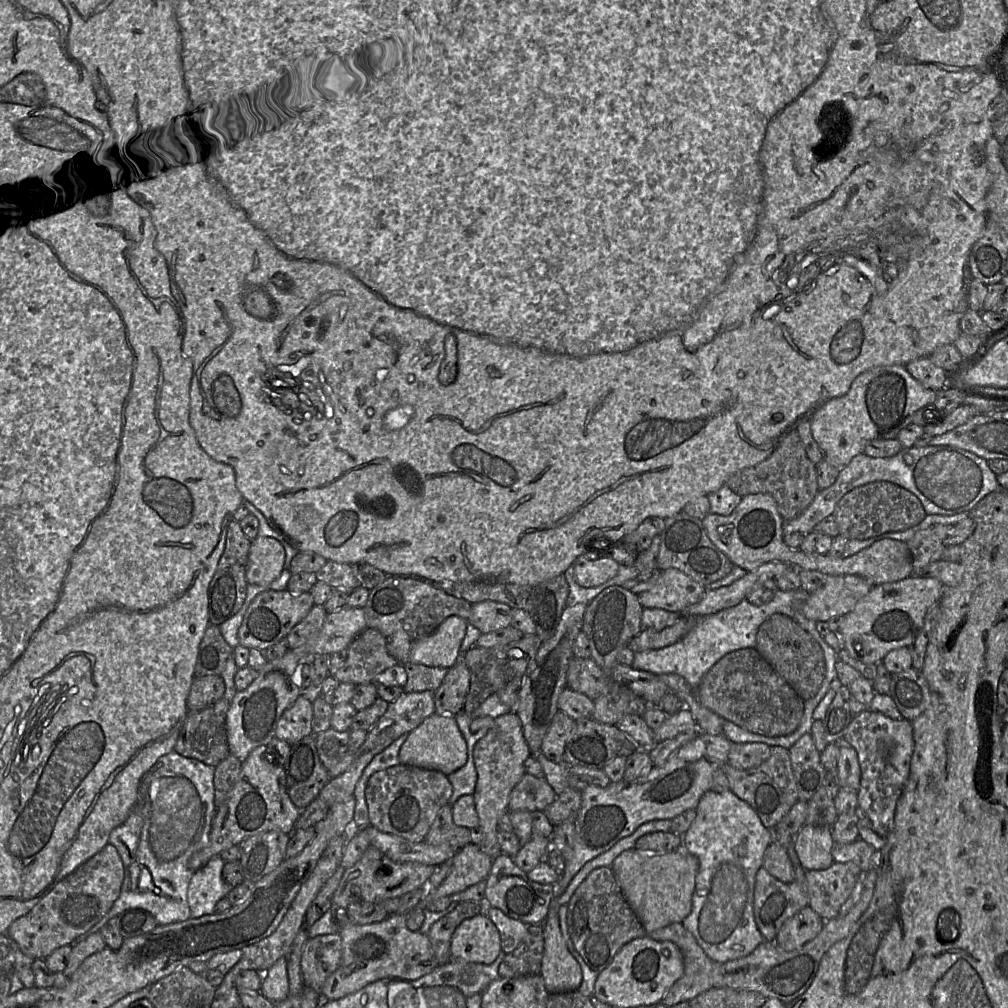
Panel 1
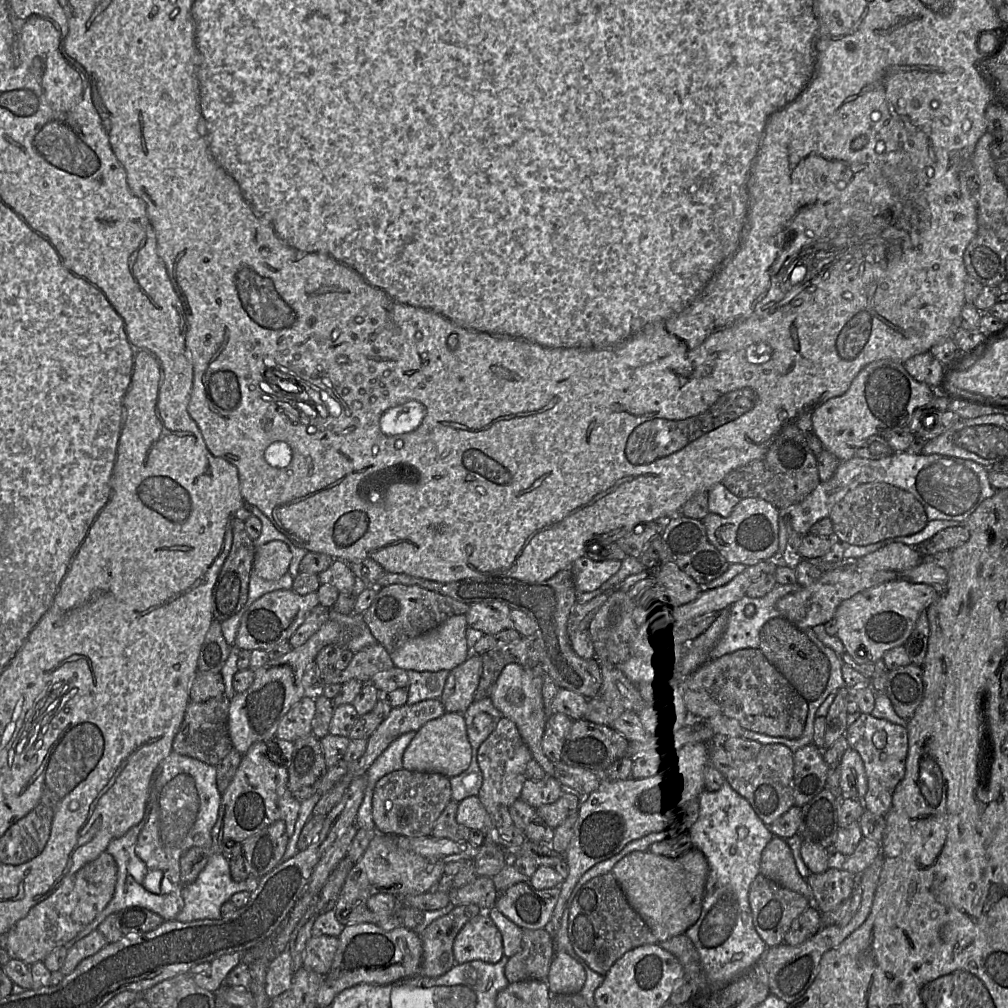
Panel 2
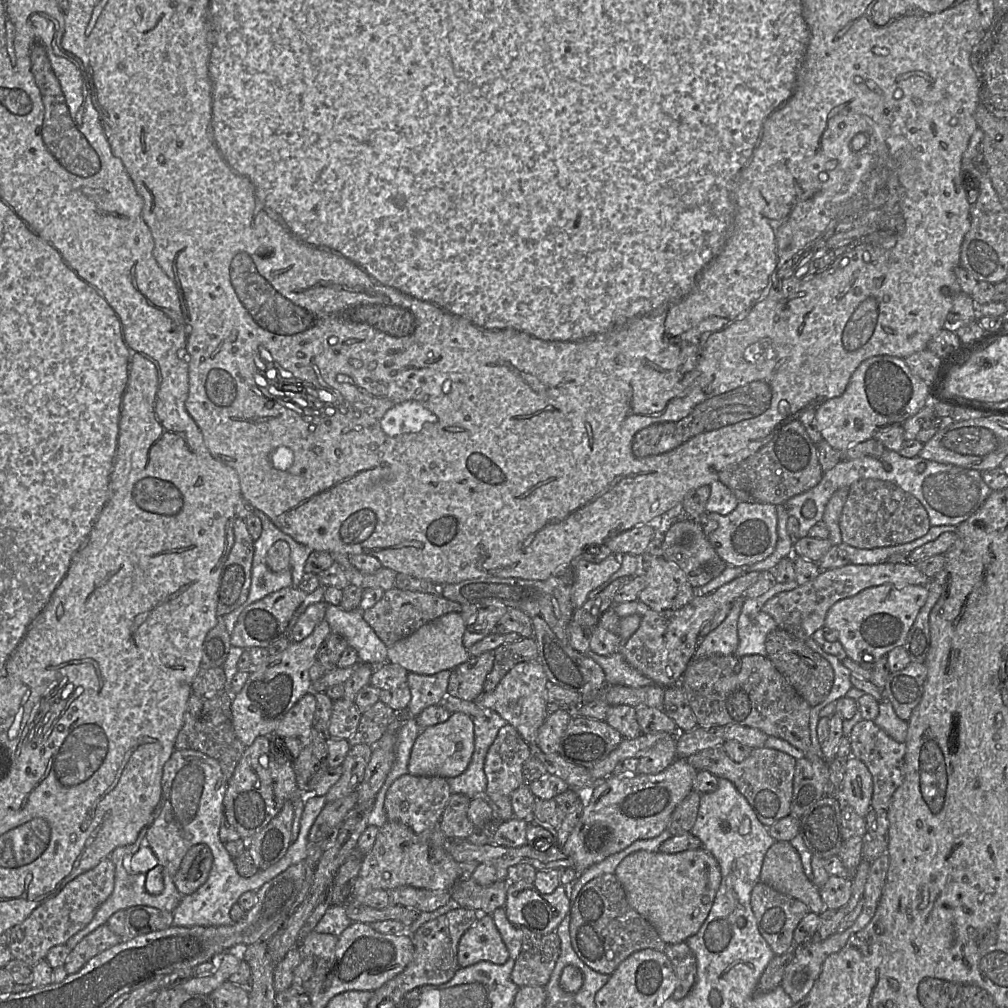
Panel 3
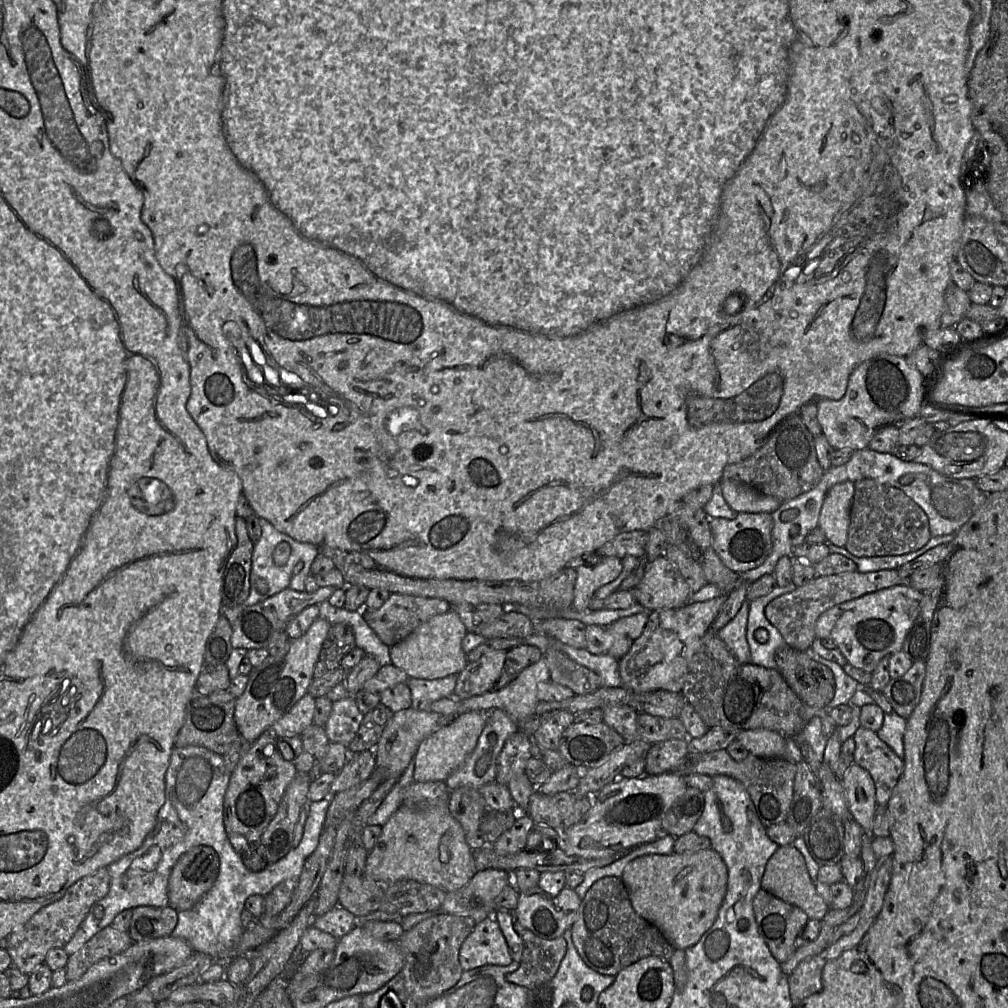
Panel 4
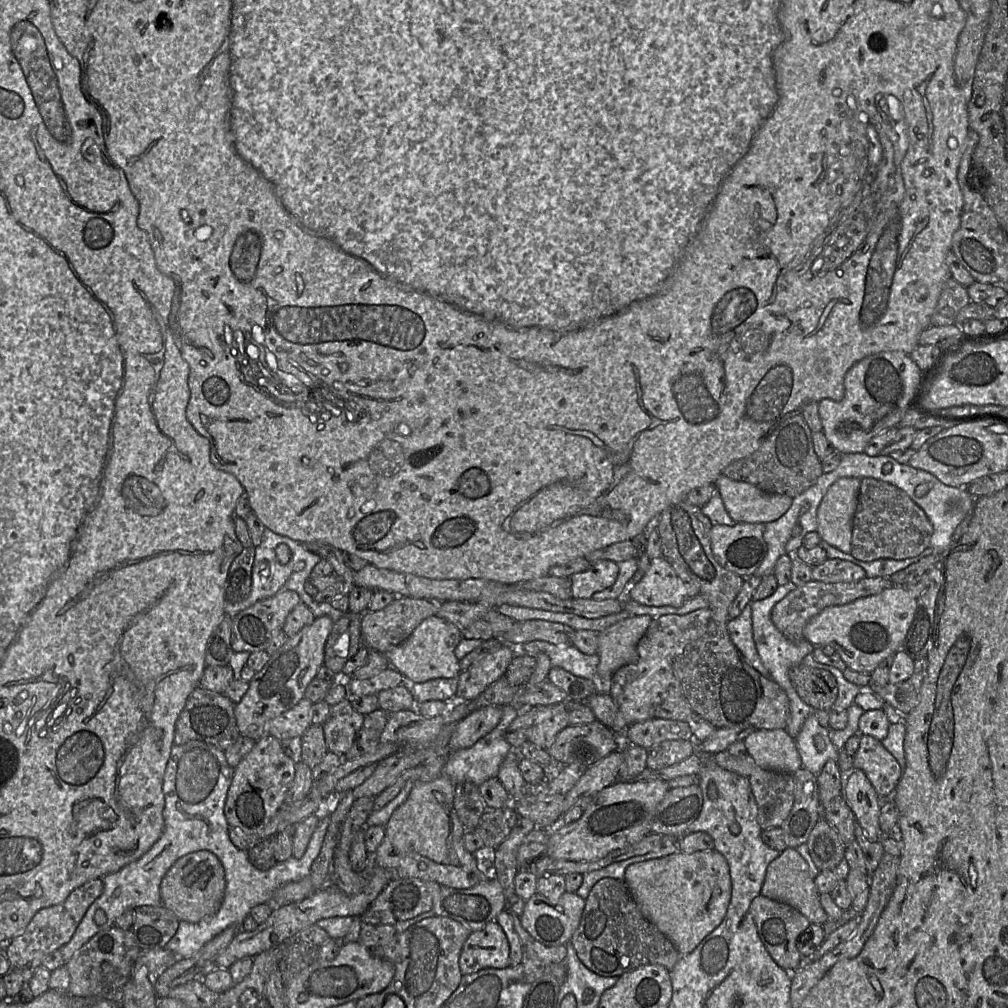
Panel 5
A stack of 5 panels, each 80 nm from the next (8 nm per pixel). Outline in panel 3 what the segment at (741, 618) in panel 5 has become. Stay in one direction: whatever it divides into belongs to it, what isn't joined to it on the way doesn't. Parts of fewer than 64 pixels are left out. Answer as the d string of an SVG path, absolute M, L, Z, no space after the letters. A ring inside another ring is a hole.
M744 598L735 600L725 620L700 640L694 658L704 658L712 655L734 655L739 643L737 623L743 601Z

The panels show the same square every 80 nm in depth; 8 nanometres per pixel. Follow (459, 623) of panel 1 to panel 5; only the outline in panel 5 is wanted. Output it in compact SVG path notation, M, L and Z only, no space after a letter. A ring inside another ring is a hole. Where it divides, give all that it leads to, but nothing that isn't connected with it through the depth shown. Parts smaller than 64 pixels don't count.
M431 615L425 618L403 643L385 655L390 666L400 672L408 683L420 683L436 678L457 678L461 670L454 651L462 638L457 626L437 615Z

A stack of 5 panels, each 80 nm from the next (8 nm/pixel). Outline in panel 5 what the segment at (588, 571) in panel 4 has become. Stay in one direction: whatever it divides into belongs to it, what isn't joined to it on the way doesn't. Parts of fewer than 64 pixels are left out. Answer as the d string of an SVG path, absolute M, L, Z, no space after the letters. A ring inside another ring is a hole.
M598 560L589 569L570 577L572 598L590 599L593 594L611 587L619 574L619 567L611 560Z

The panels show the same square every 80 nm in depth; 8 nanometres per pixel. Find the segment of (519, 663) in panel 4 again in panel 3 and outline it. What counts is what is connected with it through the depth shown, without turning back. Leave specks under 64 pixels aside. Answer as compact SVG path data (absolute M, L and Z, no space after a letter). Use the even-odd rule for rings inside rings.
M533 637L501 645L493 652L493 668L485 679L483 692L493 691L516 664L538 660L537 643Z

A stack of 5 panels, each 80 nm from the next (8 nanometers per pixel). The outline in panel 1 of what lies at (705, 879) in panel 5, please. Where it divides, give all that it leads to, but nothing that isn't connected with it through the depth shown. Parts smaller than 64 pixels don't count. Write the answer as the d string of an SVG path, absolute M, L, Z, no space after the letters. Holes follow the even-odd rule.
M685 849L670 853L625 850L613 861L611 868L625 900L647 934L673 923L682 923L690 914L699 861Z

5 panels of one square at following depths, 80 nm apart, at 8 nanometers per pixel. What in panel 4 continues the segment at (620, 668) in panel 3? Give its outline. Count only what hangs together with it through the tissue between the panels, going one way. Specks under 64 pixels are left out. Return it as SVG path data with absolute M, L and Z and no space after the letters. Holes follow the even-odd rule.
M563 645L564 651L576 663L597 673L605 687L622 687L619 660L609 654L594 655L584 649Z

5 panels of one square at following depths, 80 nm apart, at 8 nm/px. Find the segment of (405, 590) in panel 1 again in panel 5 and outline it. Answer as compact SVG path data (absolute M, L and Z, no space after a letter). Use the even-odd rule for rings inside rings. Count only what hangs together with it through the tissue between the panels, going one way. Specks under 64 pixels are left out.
M398 596L381 610L366 611L361 615L362 645L386 654L403 643L425 618L436 615L438 607L435 601Z

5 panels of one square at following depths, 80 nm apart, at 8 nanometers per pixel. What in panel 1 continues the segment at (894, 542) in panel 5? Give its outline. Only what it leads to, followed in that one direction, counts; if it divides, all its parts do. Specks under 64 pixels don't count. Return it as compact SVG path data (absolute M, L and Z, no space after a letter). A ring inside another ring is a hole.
M874 481L847 492L836 504L835 516L839 534L848 539L867 539L886 532L906 530L919 524L927 515L919 498L909 490L889 481Z

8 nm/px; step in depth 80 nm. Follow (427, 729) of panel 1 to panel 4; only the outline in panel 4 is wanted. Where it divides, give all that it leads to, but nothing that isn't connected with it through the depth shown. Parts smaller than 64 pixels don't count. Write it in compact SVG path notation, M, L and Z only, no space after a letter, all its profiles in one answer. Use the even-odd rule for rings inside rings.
M470 711L458 714L451 723L442 726L425 738L414 756L413 779L415 782L445 781L463 765L473 752L488 718L488 711Z

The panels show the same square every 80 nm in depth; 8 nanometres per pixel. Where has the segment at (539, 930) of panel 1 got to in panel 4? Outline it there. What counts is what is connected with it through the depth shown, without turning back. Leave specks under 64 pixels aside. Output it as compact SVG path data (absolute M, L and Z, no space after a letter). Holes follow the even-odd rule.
M515 918L513 927L523 942L523 952L518 969L507 974L506 980L528 989L550 982L566 954L565 939L540 938Z

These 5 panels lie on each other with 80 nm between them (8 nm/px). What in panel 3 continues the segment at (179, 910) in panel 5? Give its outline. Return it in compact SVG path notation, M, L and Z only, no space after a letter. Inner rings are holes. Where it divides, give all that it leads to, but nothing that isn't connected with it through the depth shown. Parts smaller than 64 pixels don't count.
M207 845L191 847L183 857L174 876L174 884L182 896L194 893L207 880L213 864L213 855Z

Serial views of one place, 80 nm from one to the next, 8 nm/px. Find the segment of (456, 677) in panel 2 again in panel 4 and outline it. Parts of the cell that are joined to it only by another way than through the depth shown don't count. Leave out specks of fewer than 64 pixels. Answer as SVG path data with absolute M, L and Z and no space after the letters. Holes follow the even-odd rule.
M492 651L468 662L457 674L453 697L461 701L492 690L501 675L506 652Z

